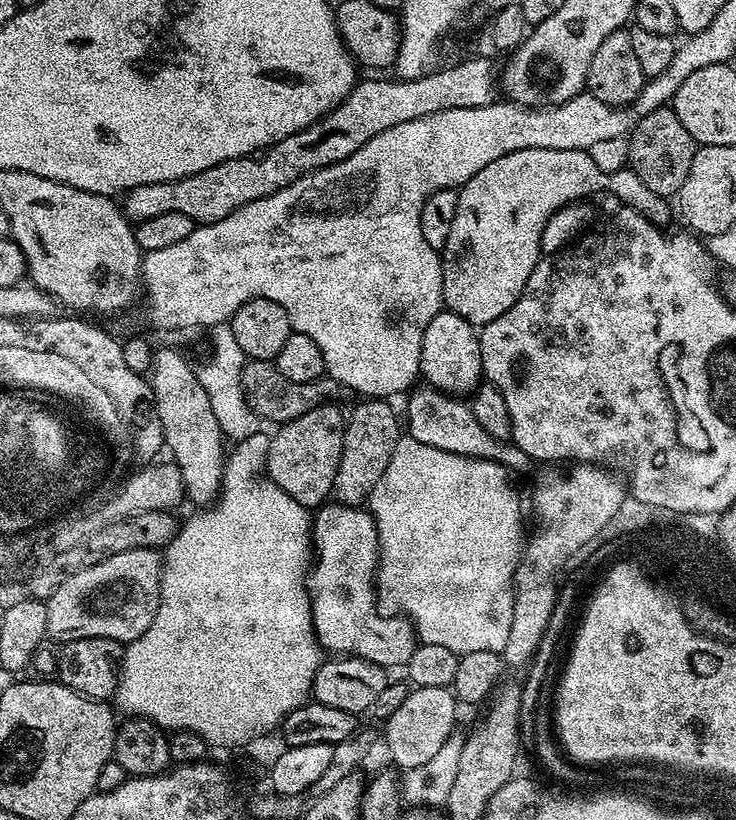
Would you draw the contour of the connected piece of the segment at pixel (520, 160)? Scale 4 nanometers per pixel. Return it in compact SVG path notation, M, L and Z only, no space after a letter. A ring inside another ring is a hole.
M531 148L494 158L490 166L482 166L474 178L470 178L459 189L458 214L450 238L442 250L444 265L444 304L447 311L460 315L473 326L494 322L498 314L506 314L522 294L534 266L542 259L540 243L546 222L567 204L583 201L596 191L607 189L608 172L600 169L591 151L550 150Z

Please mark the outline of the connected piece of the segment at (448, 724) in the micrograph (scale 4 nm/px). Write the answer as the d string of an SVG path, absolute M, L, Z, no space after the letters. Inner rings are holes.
M426 686L413 687L409 691L402 706L382 724L382 744L388 747L393 762L400 770L422 766L457 731L456 708L458 709L458 701L451 688Z

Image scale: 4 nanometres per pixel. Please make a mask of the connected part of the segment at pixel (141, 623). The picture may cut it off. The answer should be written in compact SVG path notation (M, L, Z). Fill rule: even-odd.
M131 548L106 557L102 562L86 570L78 570L66 582L59 584L46 601L46 630L53 641L63 642L78 638L110 638L127 642L146 634L158 614L160 605L160 583L164 573L161 553L154 548Z

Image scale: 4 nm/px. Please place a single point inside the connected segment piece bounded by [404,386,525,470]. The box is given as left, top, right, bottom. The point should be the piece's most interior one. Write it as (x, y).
(437, 419)

